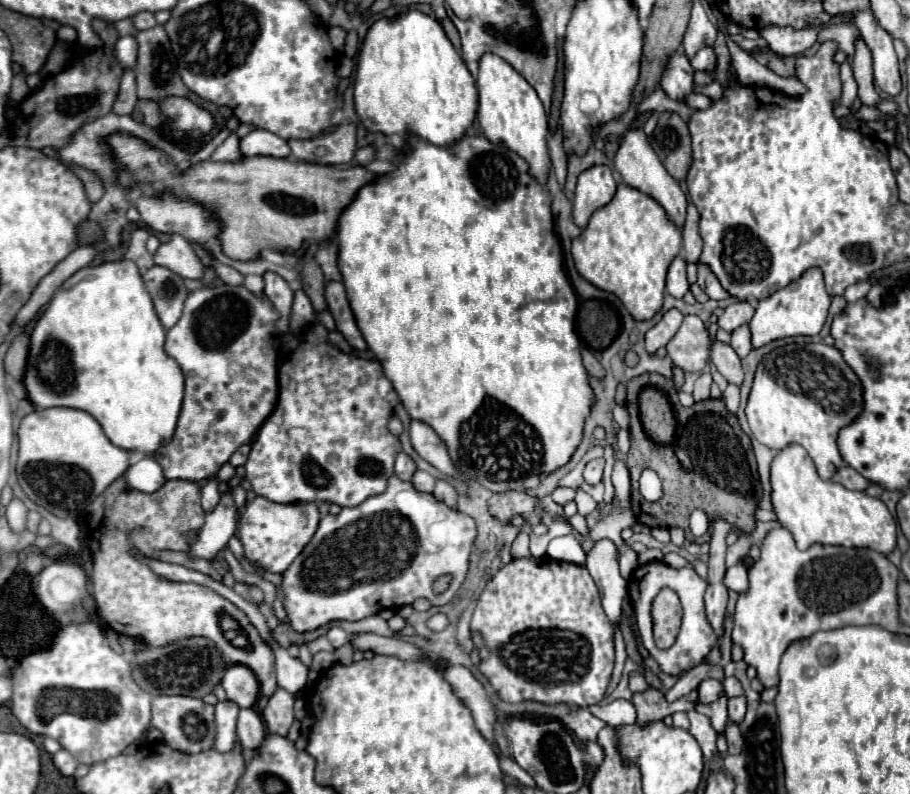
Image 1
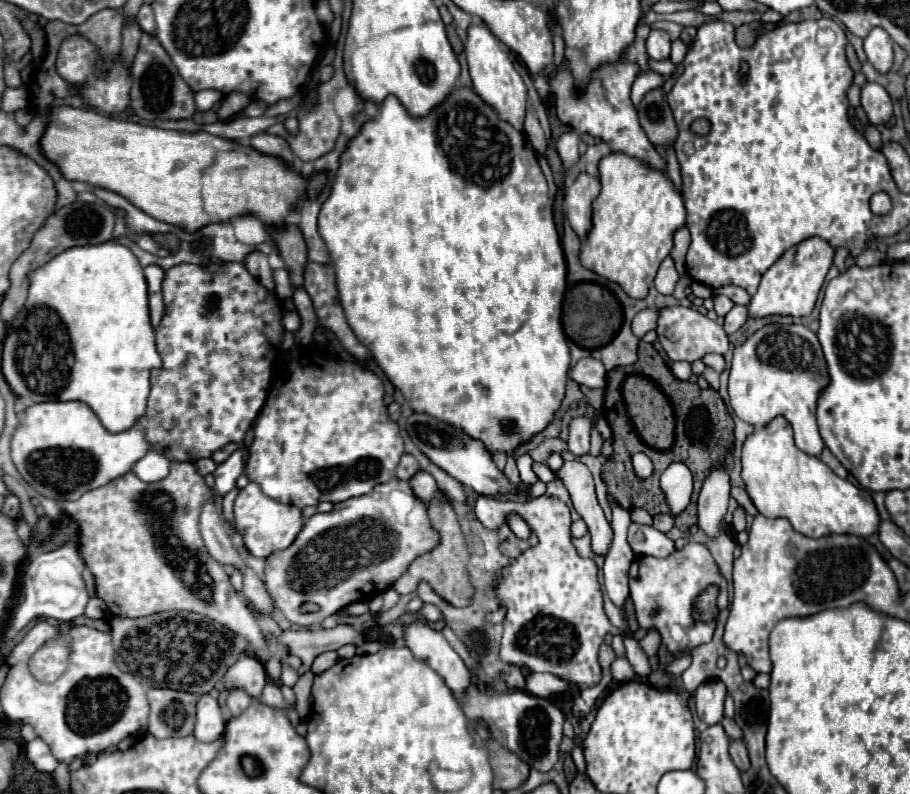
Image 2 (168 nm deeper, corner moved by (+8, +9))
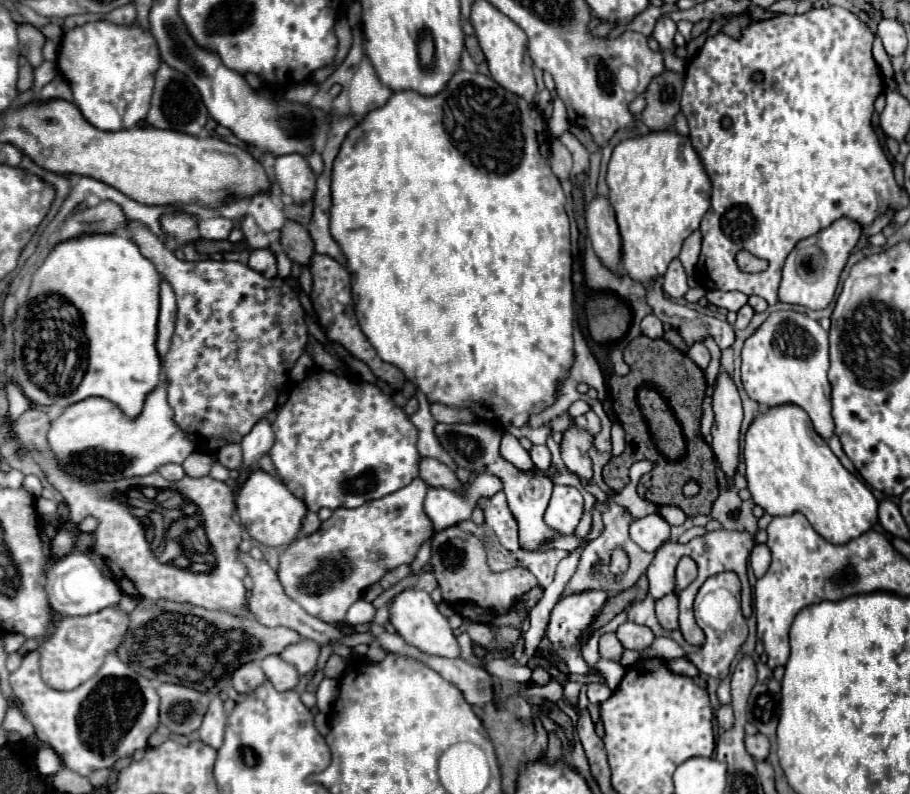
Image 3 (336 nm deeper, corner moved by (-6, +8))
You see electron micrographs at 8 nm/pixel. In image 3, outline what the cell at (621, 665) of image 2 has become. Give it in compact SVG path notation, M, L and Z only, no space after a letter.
M605 633L599 639L599 653L603 659L611 659L611 661L619 661L623 655L623 645L619 643L619 639L613 633Z

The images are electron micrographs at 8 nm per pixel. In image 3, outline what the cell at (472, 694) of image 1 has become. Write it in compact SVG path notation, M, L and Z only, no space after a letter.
M403 591L401 595L397 595L391 605L391 625L411 647L419 649L421 653L447 657L447 659L461 657L461 649L449 621L439 613L437 605L431 601L429 593L425 591Z

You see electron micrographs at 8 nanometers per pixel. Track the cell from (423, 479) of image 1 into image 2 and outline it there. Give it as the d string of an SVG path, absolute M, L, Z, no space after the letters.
M417 472L411 480L409 480L409 484L411 484L411 488L413 488L413 494L421 500L421 502L425 502L425 504L429 504L429 500L433 500L433 496L439 496L441 492L439 492L439 488L437 488L437 482L433 480L433 476L429 476L427 472Z

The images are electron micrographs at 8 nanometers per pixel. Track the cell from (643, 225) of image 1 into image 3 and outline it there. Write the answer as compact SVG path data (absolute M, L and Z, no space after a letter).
M659 131L625 139L613 149L607 169L607 185L609 185L609 201L615 209L621 235L621 267L633 281L641 285L661 279L669 263L679 255L683 241L695 229L699 229L699 223L705 211L709 209L711 181L693 145L689 143L689 139L677 135L675 131Z

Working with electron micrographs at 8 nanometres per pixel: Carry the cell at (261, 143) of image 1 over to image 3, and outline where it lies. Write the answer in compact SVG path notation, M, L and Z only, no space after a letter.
M299 153L279 155L275 159L275 183L285 195L291 195L295 203L309 201L315 191L315 173Z

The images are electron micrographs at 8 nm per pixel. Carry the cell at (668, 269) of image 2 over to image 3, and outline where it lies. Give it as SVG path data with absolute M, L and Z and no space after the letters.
M679 259L671 261L667 273L661 279L661 285L663 285L665 293L669 293L673 299L683 297L687 293L687 289L689 289L689 285L687 285L687 273L685 273L685 269L683 269Z

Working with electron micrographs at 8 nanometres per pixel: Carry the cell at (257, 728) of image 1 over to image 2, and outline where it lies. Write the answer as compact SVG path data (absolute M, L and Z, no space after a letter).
M231 688L227 696L227 706L233 716L239 716L251 702L251 696L243 688Z

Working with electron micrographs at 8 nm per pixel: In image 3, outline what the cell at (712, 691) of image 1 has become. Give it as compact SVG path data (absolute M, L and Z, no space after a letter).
M721 705L719 707L719 711L717 711L717 723L723 729L729 729L733 725L733 709L731 709L731 705Z

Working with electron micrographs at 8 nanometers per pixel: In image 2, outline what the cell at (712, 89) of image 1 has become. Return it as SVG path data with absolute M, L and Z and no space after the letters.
M649 58L649 68L651 68L653 72L661 74L661 76L671 76L673 70L675 70L675 64L673 64L671 60L661 60L661 62L657 62L657 60L651 60L651 58Z

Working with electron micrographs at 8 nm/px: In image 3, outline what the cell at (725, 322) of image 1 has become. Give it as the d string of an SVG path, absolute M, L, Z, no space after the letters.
M707 291L707 301L717 305L717 307L723 307L727 311L739 311L745 303L747 303L747 295L739 293L739 291Z

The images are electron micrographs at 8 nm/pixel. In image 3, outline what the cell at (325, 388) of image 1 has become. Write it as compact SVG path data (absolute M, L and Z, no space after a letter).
M313 371L293 387L287 403L277 411L273 433L275 443L269 455L277 469L277 477L309 511L319 511L323 507L359 507L409 485L419 475L419 453L415 447L417 429L411 425L405 411L377 385L349 381L331 371Z

